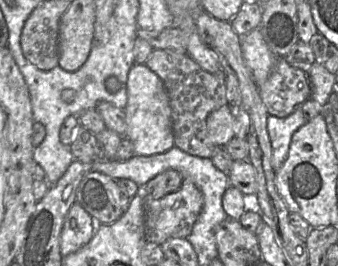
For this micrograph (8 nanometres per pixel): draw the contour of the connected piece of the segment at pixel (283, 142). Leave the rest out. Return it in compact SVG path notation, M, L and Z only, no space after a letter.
M300 107L284 118L268 115L267 130L272 147L271 165L274 171L285 161L292 135L306 122Z

